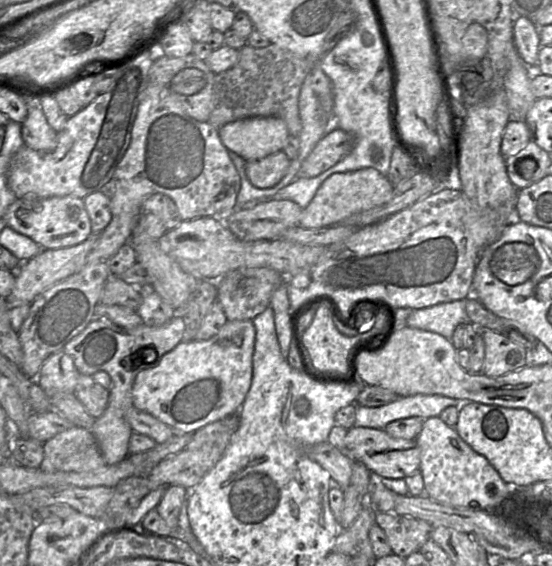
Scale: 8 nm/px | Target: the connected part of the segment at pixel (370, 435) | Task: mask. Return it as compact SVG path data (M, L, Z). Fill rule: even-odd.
M354 426L347 432L343 452L353 461L362 462L373 475L378 475L381 478L405 479L420 469L420 450L416 440L393 438L384 429Z

